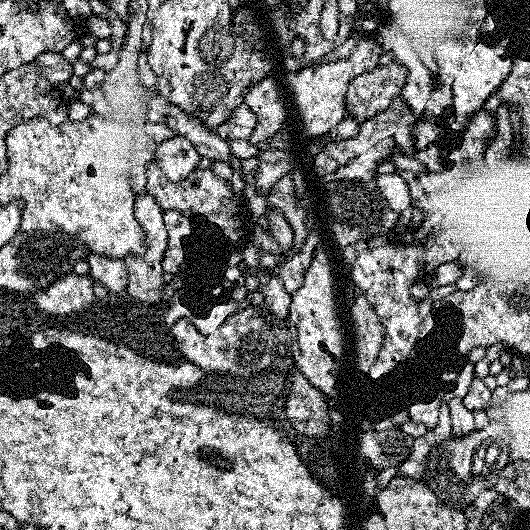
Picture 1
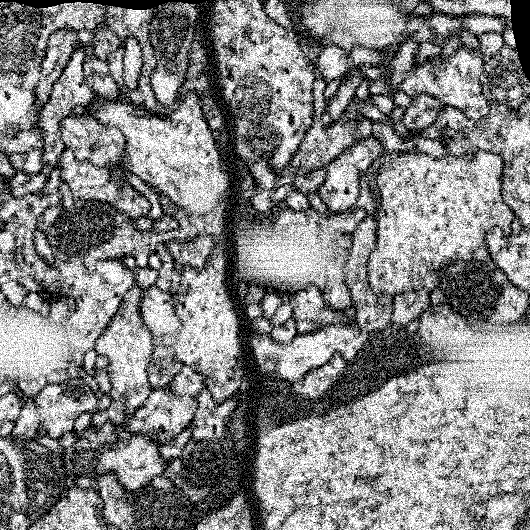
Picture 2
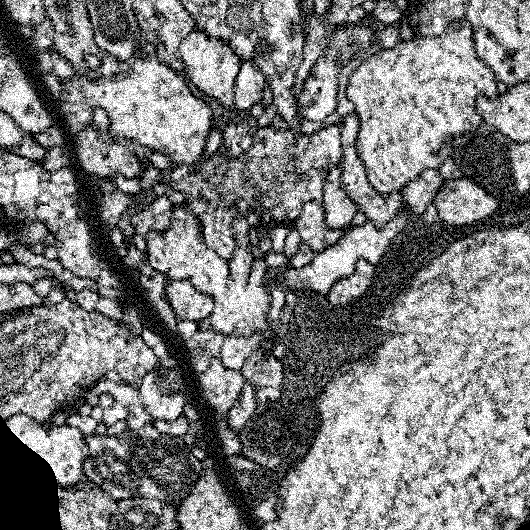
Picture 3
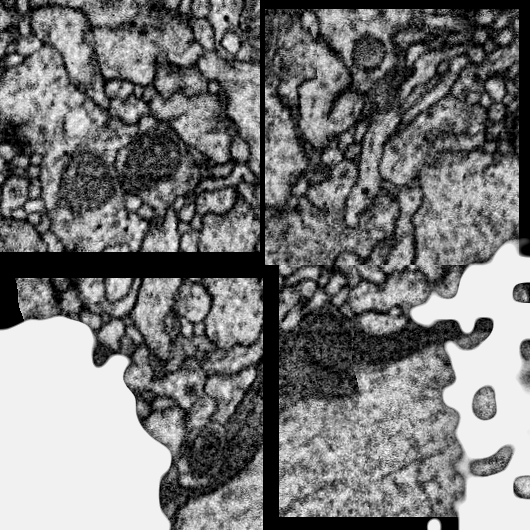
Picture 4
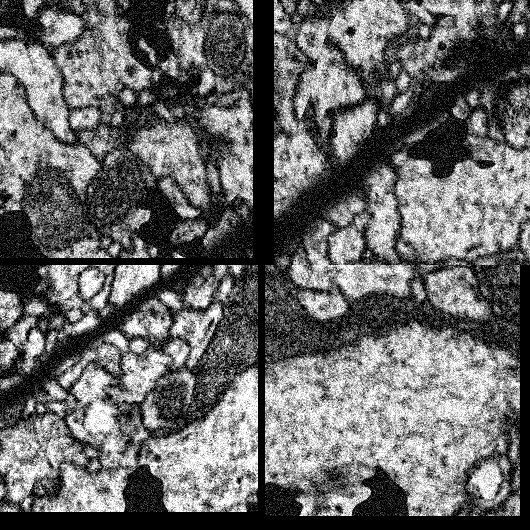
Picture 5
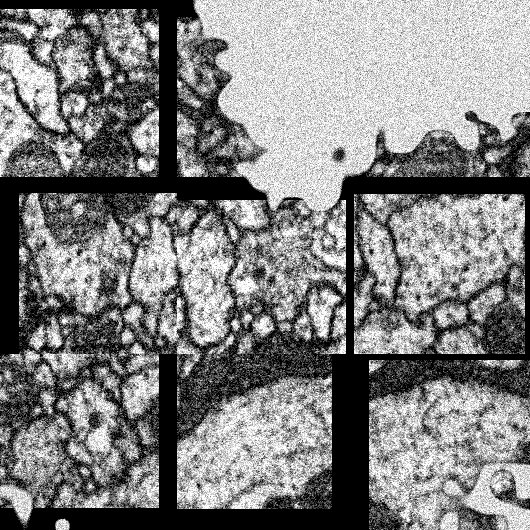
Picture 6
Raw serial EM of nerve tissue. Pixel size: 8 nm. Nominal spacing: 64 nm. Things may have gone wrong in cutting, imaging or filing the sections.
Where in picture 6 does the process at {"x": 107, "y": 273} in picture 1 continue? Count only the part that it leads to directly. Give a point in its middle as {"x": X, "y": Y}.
{"x": 447, "y": 315}

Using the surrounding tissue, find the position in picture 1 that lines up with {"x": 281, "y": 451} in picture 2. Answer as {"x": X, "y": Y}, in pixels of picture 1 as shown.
{"x": 216, "y": 435}

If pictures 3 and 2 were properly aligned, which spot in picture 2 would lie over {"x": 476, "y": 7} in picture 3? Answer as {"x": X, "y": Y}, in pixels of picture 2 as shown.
{"x": 514, "y": 148}

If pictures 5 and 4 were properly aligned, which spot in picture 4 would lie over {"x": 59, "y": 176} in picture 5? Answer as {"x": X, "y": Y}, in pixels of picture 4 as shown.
{"x": 92, "y": 139}

